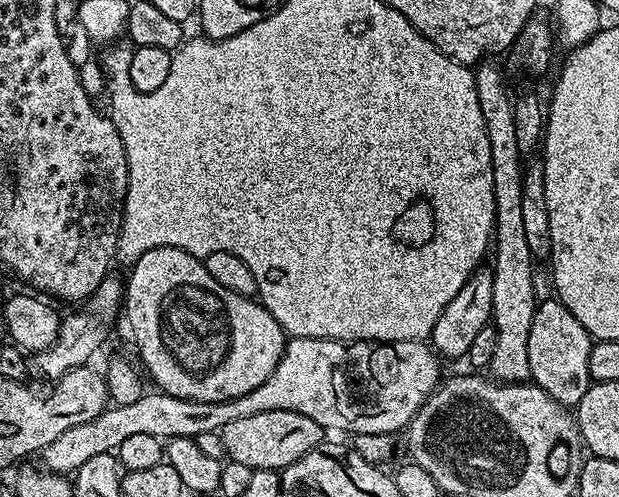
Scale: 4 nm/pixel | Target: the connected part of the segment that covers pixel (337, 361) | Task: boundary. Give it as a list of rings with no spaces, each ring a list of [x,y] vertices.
[[[289,337],[275,371],[247,395],[227,401],[195,401],[179,399],[160,391],[147,391],[136,403],[106,407],[95,419],[67,427],[67,431],[63,431],[59,439],[47,443],[47,447],[41,449],[39,460],[51,473],[73,475],[79,467],[83,467],[83,463],[87,463],[87,459],[113,453],[131,435],[196,439],[207,431],[220,433],[227,423],[232,423],[235,419],[250,418],[251,415],[267,411],[299,412],[307,415],[308,419],[313,419],[325,431],[342,429],[350,435],[397,435],[408,426],[409,420],[421,410],[423,403],[441,384],[443,374],[440,363],[442,364],[438,354],[425,341],[351,341],[346,344],[344,341],[326,341],[323,337]]]

